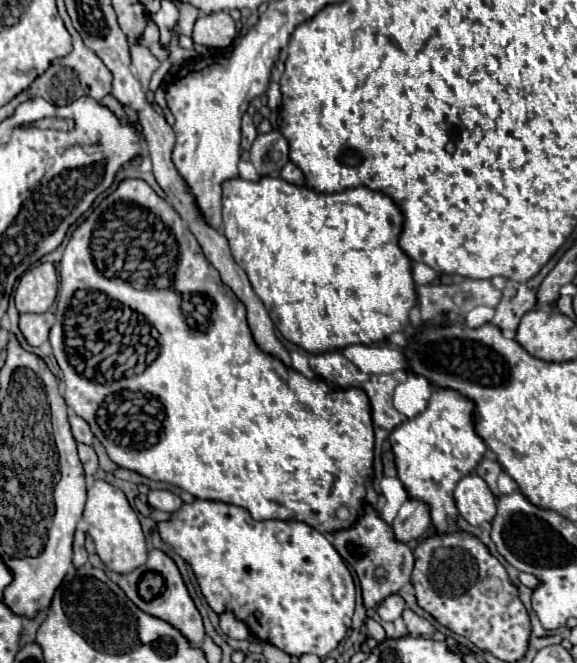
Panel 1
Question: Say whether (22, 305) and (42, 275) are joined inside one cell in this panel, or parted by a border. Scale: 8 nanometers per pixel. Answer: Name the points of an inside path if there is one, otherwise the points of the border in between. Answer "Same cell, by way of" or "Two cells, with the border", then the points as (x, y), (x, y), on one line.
Same cell, by way of (37, 293)

